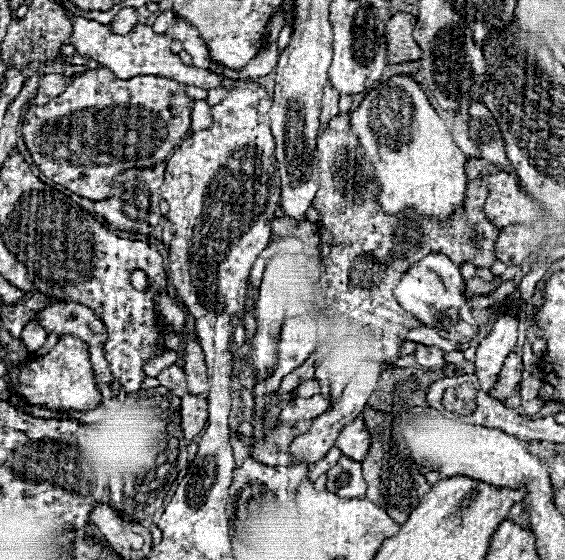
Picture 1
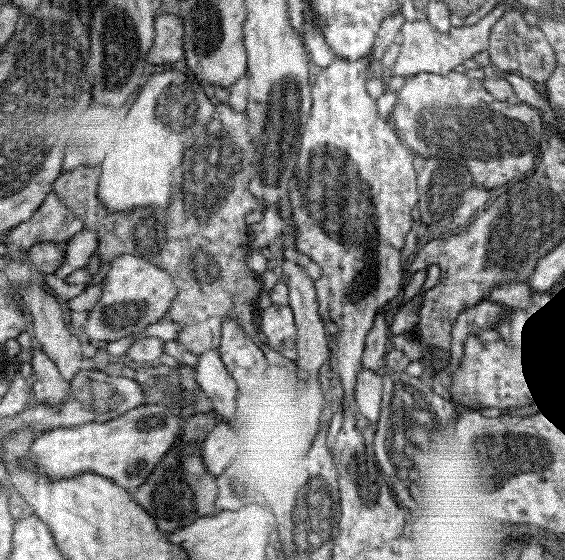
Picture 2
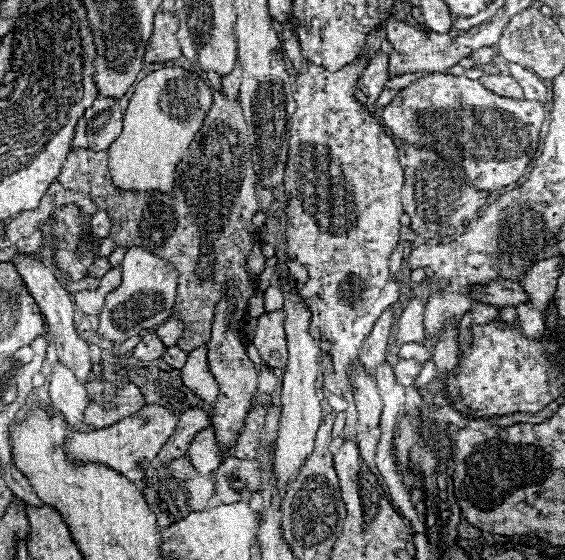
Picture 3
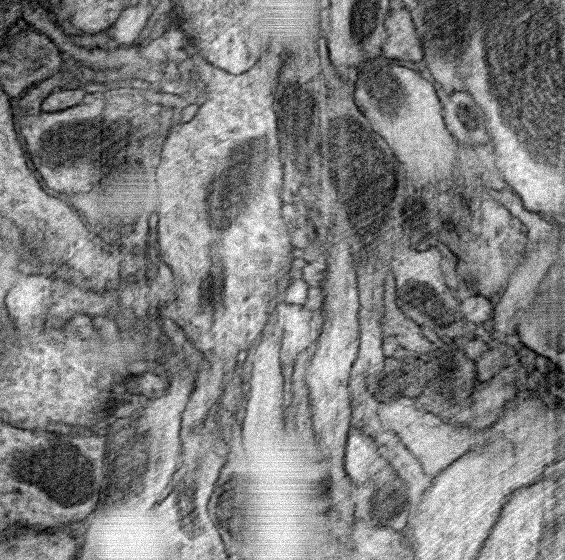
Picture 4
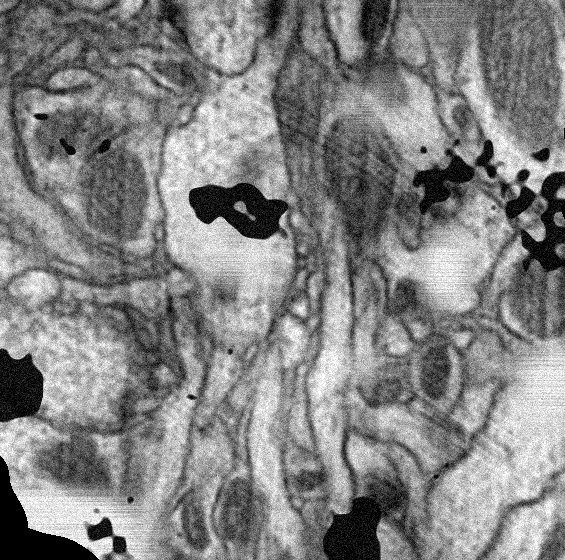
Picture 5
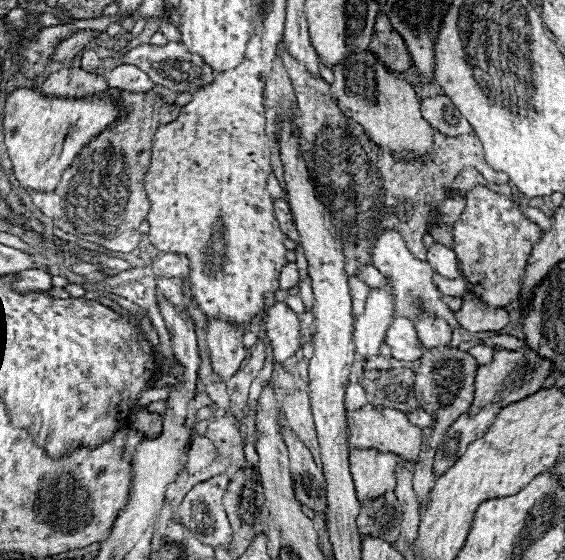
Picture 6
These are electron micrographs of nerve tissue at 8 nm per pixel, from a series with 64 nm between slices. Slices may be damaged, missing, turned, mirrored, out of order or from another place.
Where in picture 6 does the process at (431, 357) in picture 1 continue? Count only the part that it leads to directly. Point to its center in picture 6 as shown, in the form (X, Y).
(405, 345)

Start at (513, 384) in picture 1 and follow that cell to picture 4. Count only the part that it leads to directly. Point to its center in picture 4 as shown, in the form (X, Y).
(489, 399)

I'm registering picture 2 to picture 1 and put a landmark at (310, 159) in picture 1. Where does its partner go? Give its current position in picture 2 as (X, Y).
(256, 160)

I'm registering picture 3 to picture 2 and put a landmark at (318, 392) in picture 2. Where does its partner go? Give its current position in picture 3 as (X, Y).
(311, 406)

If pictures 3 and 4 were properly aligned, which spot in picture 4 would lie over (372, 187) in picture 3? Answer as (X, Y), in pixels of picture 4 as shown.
(185, 180)

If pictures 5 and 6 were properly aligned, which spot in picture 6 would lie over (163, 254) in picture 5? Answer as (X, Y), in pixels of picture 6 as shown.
(147, 244)

